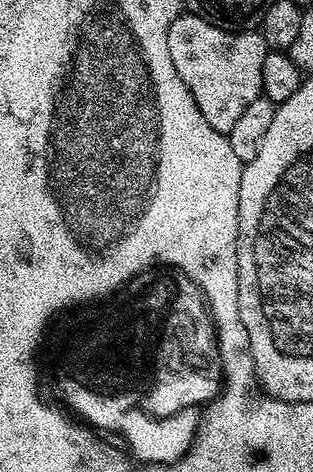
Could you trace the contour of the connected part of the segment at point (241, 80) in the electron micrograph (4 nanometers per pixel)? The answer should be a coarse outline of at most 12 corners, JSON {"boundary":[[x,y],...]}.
{"boundary":[[260,32],[167,43],[203,119],[229,134],[262,96]]}

